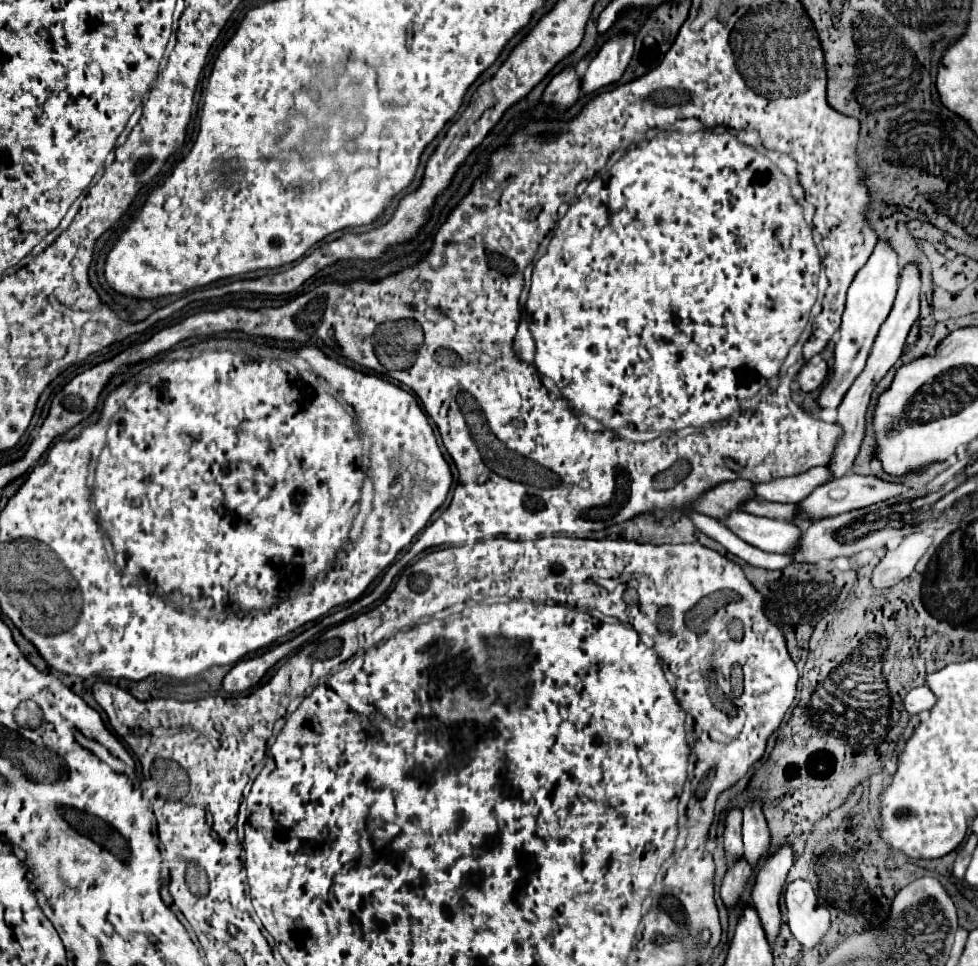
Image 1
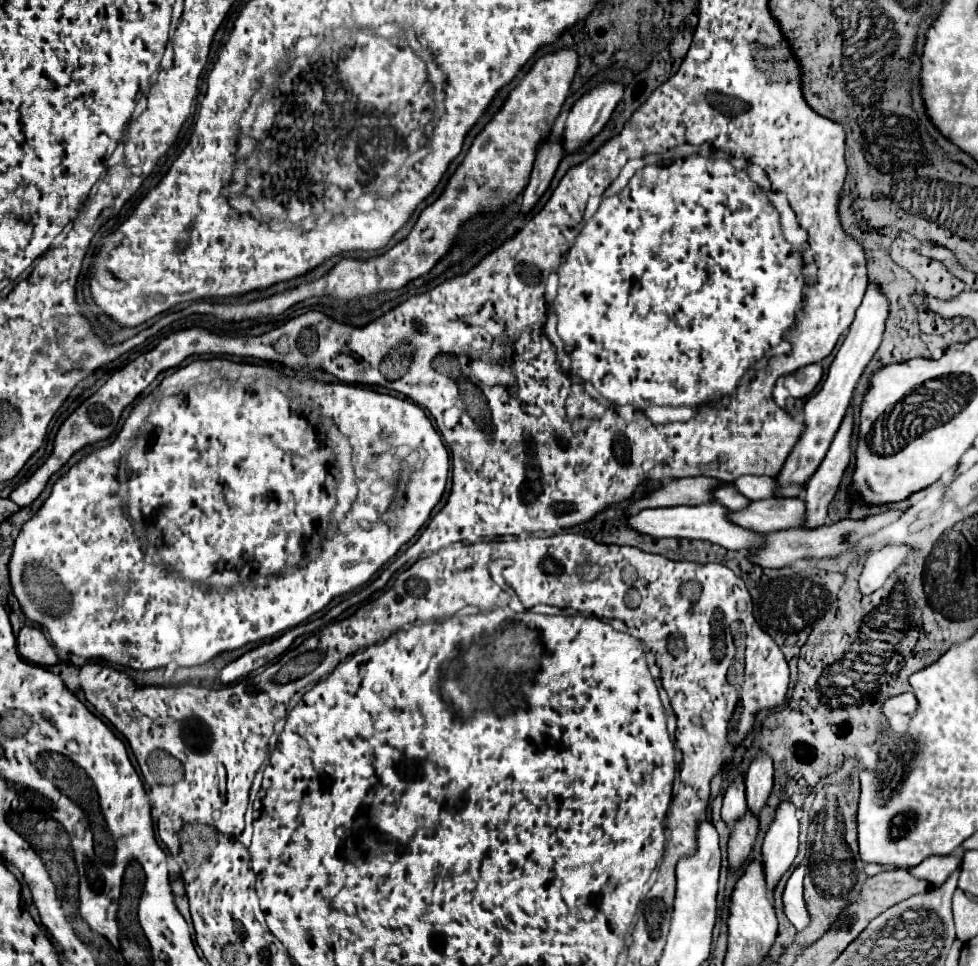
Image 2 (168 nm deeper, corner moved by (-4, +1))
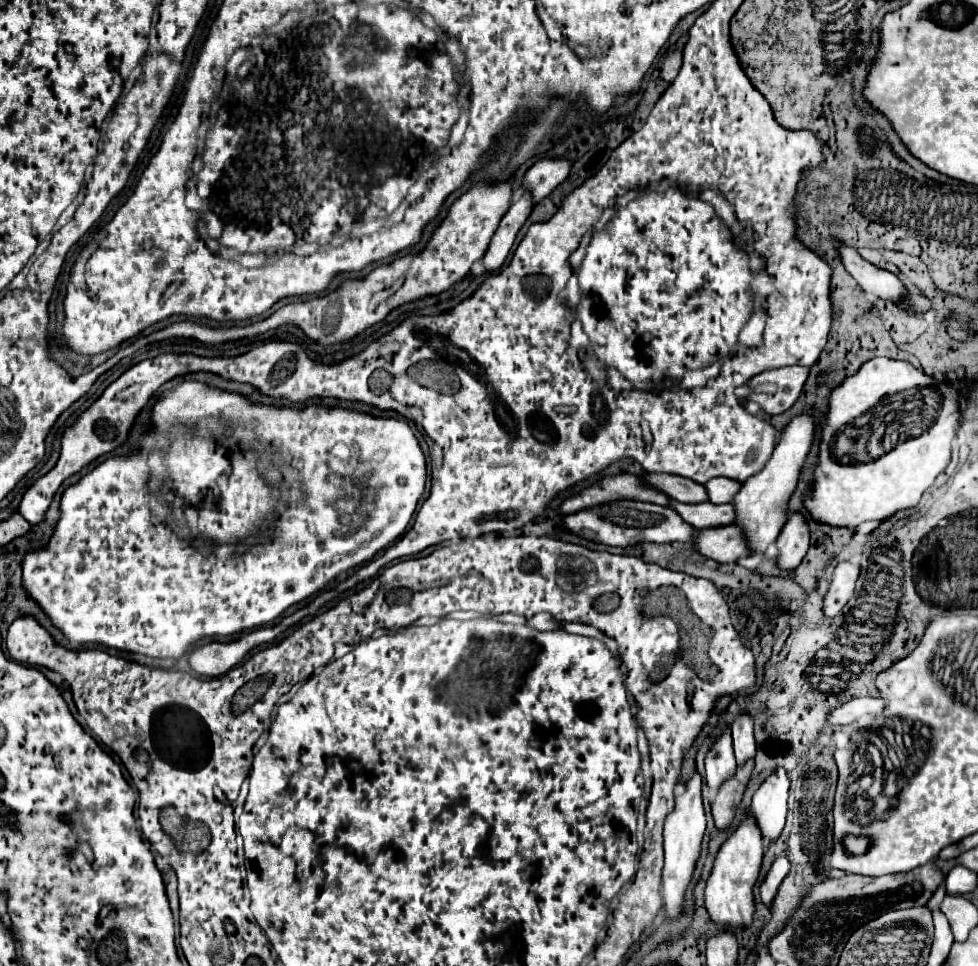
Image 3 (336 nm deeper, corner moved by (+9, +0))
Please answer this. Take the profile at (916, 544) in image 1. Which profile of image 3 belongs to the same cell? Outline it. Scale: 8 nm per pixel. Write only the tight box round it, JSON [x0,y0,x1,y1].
[824,561,862,617]

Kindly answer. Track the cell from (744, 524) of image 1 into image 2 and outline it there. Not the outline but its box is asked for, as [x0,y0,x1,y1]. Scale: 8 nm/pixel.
[625,504,761,550]

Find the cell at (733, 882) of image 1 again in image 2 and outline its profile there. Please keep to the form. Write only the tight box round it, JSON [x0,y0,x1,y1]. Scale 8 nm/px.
[729,812,757,870]

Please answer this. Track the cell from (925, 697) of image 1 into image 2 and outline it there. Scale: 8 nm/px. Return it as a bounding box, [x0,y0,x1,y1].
[881,692,915,714]

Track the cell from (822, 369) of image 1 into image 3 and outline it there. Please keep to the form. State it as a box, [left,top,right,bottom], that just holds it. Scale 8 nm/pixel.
[748,367,808,415]

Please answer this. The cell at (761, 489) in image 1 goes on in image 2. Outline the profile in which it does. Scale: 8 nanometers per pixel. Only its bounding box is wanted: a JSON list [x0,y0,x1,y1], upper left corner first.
[733,476,775,500]

